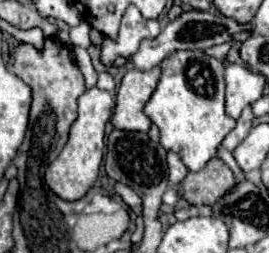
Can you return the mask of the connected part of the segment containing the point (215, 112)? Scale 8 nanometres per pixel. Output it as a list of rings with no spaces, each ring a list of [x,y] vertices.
[[[174,51],[160,63],[160,69],[160,81],[144,113],[160,129],[164,149],[178,153],[190,171],[200,171],[236,123],[224,111],[224,65],[204,51]]]

